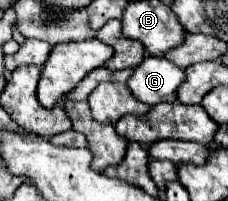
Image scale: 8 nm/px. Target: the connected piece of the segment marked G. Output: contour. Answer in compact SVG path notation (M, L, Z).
M146 56L128 78L126 86L132 96L148 106L160 102L174 102L176 88L184 82L186 74L182 68L170 64L162 56Z

